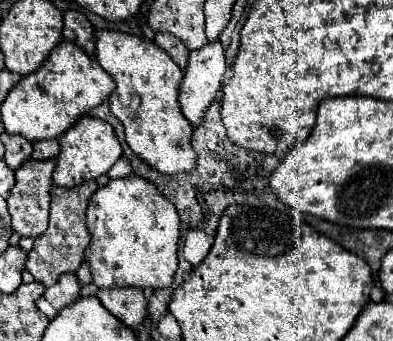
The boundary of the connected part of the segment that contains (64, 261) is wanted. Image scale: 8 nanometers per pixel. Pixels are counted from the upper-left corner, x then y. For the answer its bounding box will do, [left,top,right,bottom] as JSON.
[27,181,97,287]

